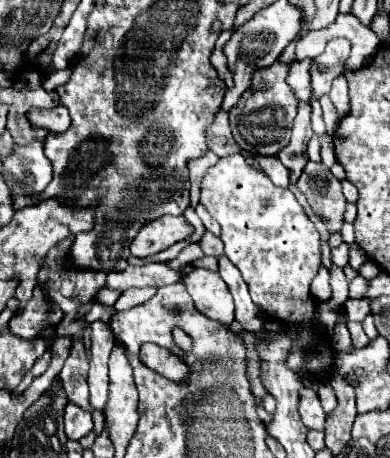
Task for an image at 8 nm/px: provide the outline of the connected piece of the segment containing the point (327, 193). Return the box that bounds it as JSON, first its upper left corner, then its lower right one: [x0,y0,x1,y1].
[296,163,346,233]

